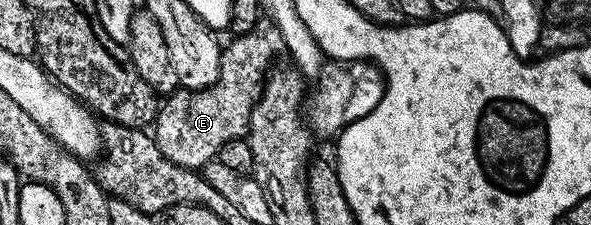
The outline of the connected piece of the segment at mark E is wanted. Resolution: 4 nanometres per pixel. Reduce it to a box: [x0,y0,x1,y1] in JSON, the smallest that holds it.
[153,21,285,169]

